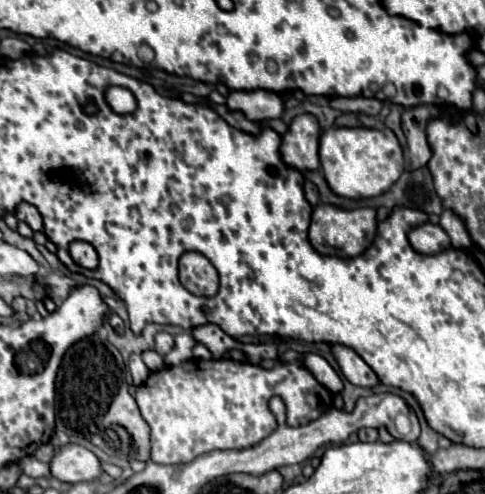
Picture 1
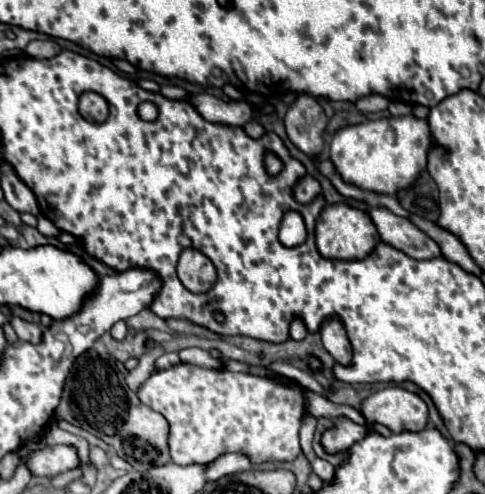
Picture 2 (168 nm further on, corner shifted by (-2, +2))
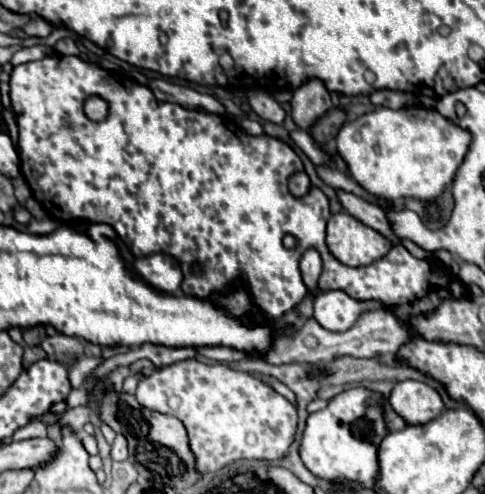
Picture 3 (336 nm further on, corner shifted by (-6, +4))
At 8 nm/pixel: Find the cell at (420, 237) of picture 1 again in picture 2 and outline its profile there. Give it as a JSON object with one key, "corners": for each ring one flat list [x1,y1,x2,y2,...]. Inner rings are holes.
{"corners":[[368,209,368,217,372,217,384,243,404,251,412,259,440,257,440,247,406,217,398,217,388,209]]}

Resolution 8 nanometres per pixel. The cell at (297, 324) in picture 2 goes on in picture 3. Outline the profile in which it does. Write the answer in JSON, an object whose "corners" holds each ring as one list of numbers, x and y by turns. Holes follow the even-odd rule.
{"corners":[[308,249,302,259,300,259,300,271,302,271,302,279,312,295,312,299,318,295,318,277,322,271,322,261,316,249]]}

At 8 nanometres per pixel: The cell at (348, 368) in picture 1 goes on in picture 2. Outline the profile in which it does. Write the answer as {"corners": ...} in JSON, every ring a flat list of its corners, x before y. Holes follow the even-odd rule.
{"corners":[[330,317,322,323,320,327,322,343,324,349,340,363,340,365,350,365,352,361,352,345,346,337,346,329,338,317]]}

